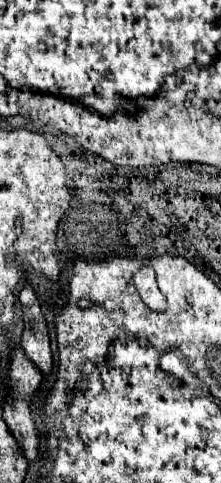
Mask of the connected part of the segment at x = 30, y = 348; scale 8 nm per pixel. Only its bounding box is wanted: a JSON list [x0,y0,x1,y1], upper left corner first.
[19,284,53,374]

